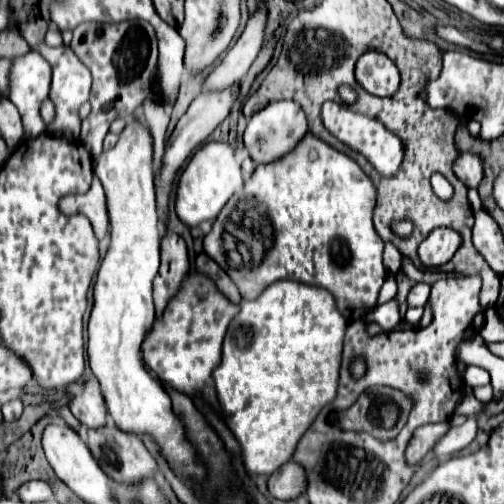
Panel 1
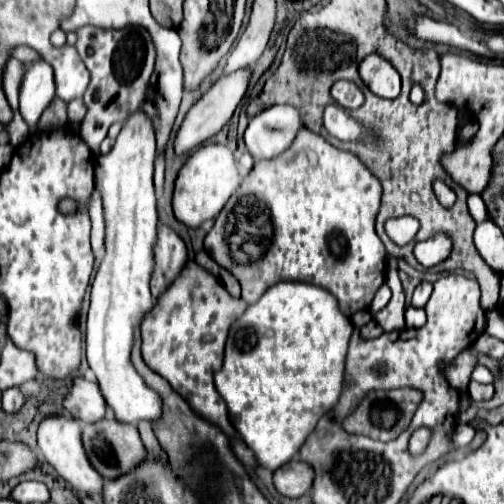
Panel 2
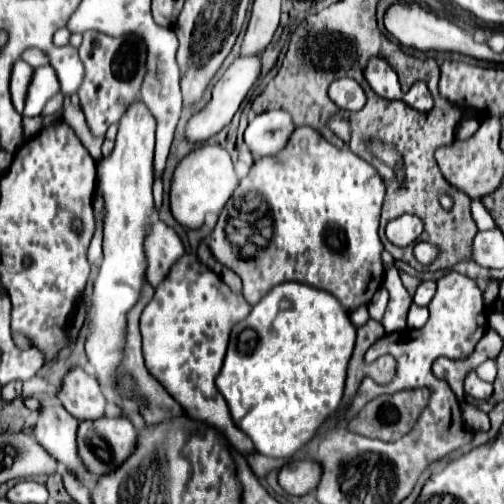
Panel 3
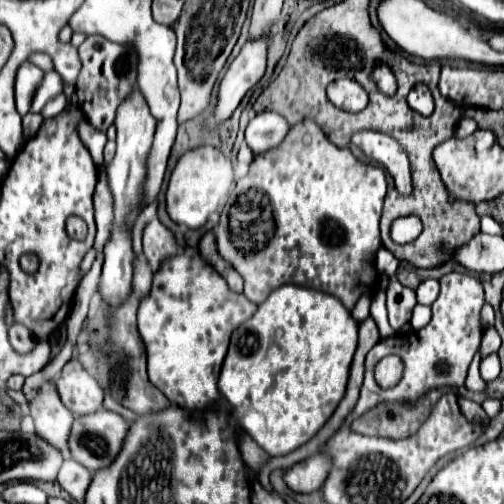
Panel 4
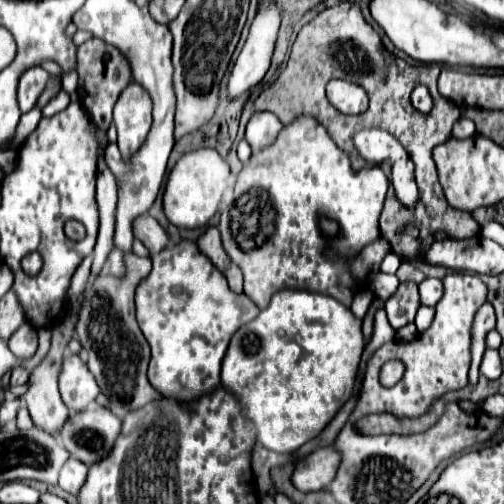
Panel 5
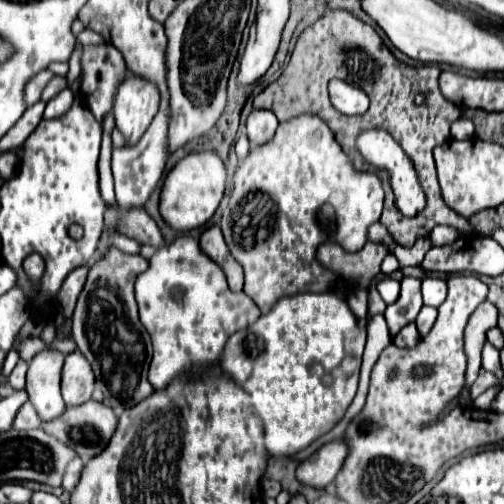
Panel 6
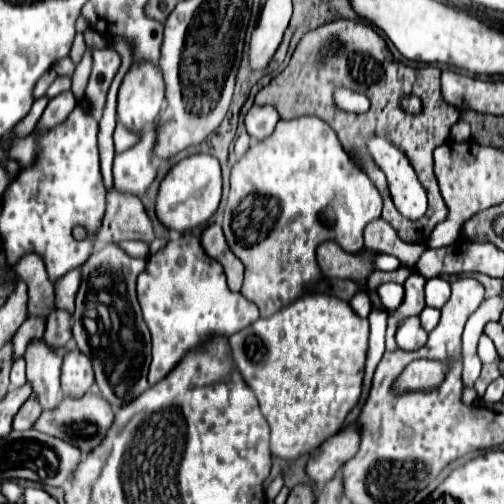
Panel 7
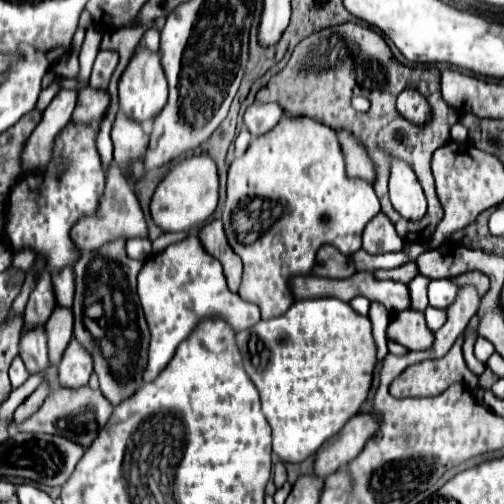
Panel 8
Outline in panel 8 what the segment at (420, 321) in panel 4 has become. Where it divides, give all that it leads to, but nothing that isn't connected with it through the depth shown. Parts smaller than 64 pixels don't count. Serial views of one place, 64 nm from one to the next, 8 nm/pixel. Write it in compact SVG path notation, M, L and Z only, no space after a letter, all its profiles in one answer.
M428 306L426 310L424 310L424 314L426 314L426 324L428 324L428 328L430 330L440 330L442 326L444 326L444 320L446 320L446 310L440 310L440 308L432 308L432 306Z

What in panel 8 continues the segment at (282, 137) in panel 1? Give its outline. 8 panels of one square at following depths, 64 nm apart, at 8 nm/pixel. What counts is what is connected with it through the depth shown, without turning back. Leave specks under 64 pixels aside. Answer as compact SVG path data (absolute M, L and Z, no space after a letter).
M274 102L270 104L250 104L244 112L244 124L248 126L252 136L262 136L268 130L276 126L276 122L282 118L282 108Z

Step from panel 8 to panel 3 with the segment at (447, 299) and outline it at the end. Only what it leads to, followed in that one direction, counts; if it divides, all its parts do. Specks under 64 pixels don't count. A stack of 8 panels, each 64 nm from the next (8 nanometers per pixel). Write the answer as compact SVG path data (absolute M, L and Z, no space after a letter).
M426 280L426 282L422 282L422 284L418 286L418 290L416 290L416 294L414 294L414 302L416 302L418 306L428 306L434 294L436 294L436 282L434 282L434 280Z

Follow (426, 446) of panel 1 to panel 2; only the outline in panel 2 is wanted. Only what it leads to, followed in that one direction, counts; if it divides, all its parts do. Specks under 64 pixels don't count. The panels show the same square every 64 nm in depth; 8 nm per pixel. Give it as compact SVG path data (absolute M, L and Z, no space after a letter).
M418 428L410 438L410 452L420 454L426 448L428 440L430 440L430 430L428 428Z

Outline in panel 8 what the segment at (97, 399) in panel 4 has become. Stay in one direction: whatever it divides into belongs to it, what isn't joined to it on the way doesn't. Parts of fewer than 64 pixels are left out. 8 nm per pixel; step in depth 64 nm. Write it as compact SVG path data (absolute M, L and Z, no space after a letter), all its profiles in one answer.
M74 338L68 344L64 358L58 366L60 384L68 388L78 388L88 384L90 374L92 374L92 358L88 356L88 352L84 352L84 348L80 348L80 344L76 344L76 338Z

